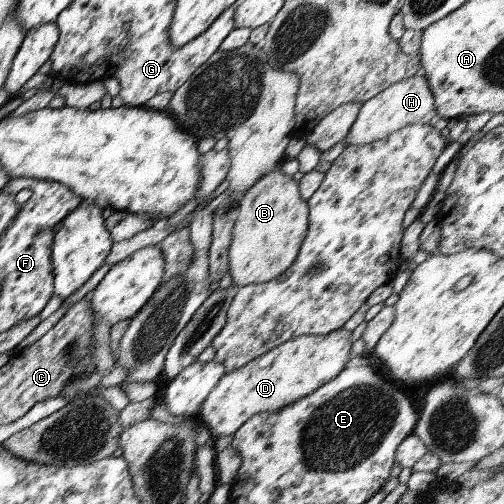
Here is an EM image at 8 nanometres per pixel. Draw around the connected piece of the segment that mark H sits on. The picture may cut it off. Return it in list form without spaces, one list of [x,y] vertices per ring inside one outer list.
[[[418,73],[413,77],[394,83],[380,94],[363,102],[354,124],[345,137],[345,144],[346,146],[367,145],[386,138],[389,134],[395,133],[408,125],[415,125],[416,123],[428,125],[436,114],[437,110],[429,82],[424,73]]]

